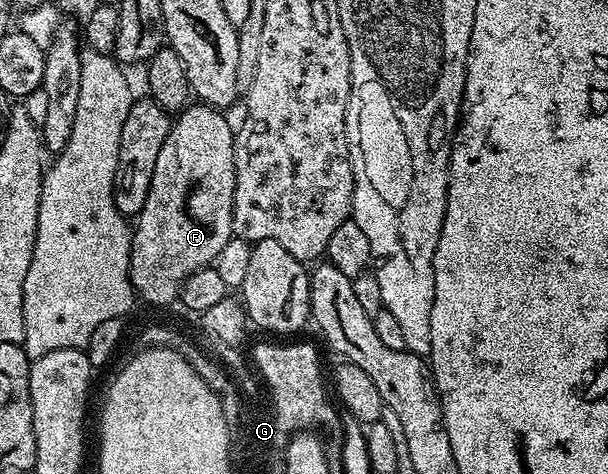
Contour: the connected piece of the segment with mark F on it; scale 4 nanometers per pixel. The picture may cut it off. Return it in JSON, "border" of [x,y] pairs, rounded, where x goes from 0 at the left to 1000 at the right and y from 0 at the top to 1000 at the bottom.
{"border":[[[316,217],[286,247],[278,291],[258,325],[245,418],[229,445],[215,492],[215,605],[242,641],[289,639],[304,593],[324,570],[352,559],[363,519],[383,502],[383,401],[387,399],[387,278],[362,230]]]}

